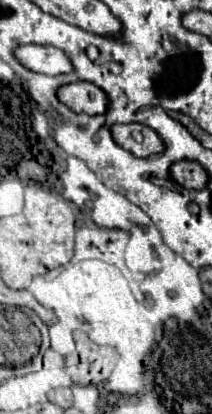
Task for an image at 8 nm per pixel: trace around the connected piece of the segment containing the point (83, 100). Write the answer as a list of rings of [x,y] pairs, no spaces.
[[[76,81],[58,87],[56,97],[74,113],[88,113],[88,115],[102,115],[108,109],[106,93],[88,81]]]

